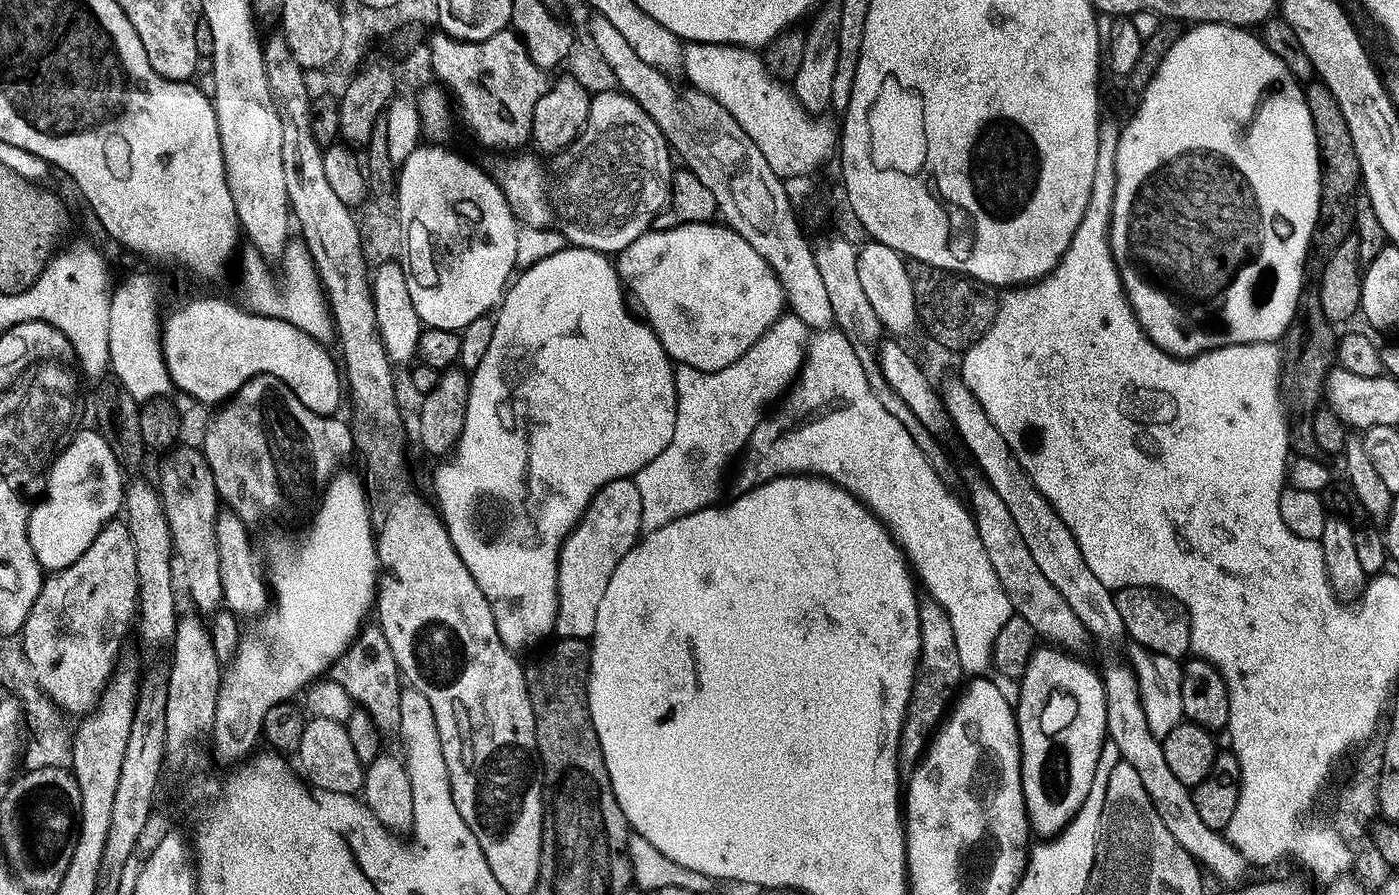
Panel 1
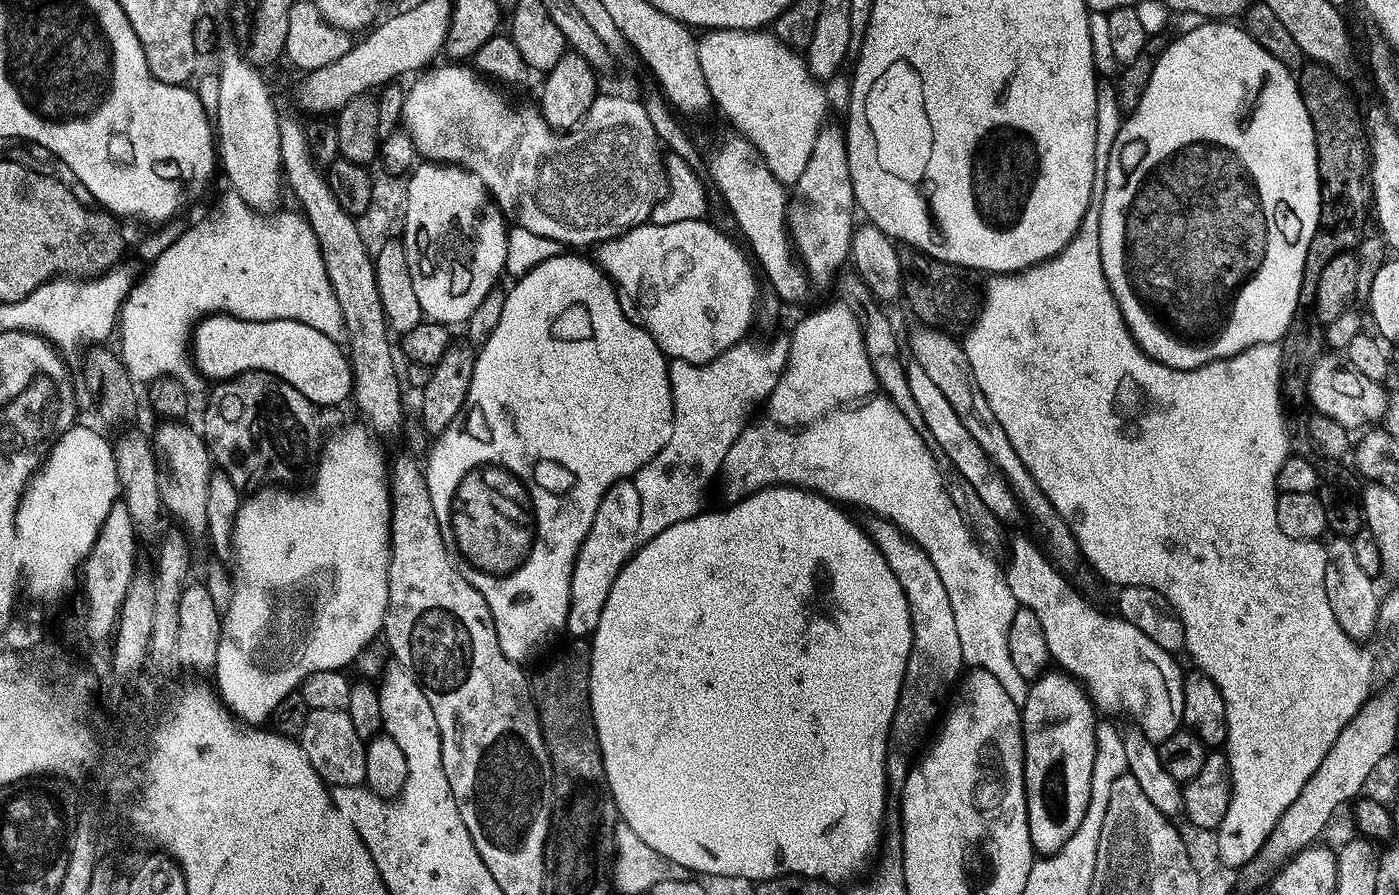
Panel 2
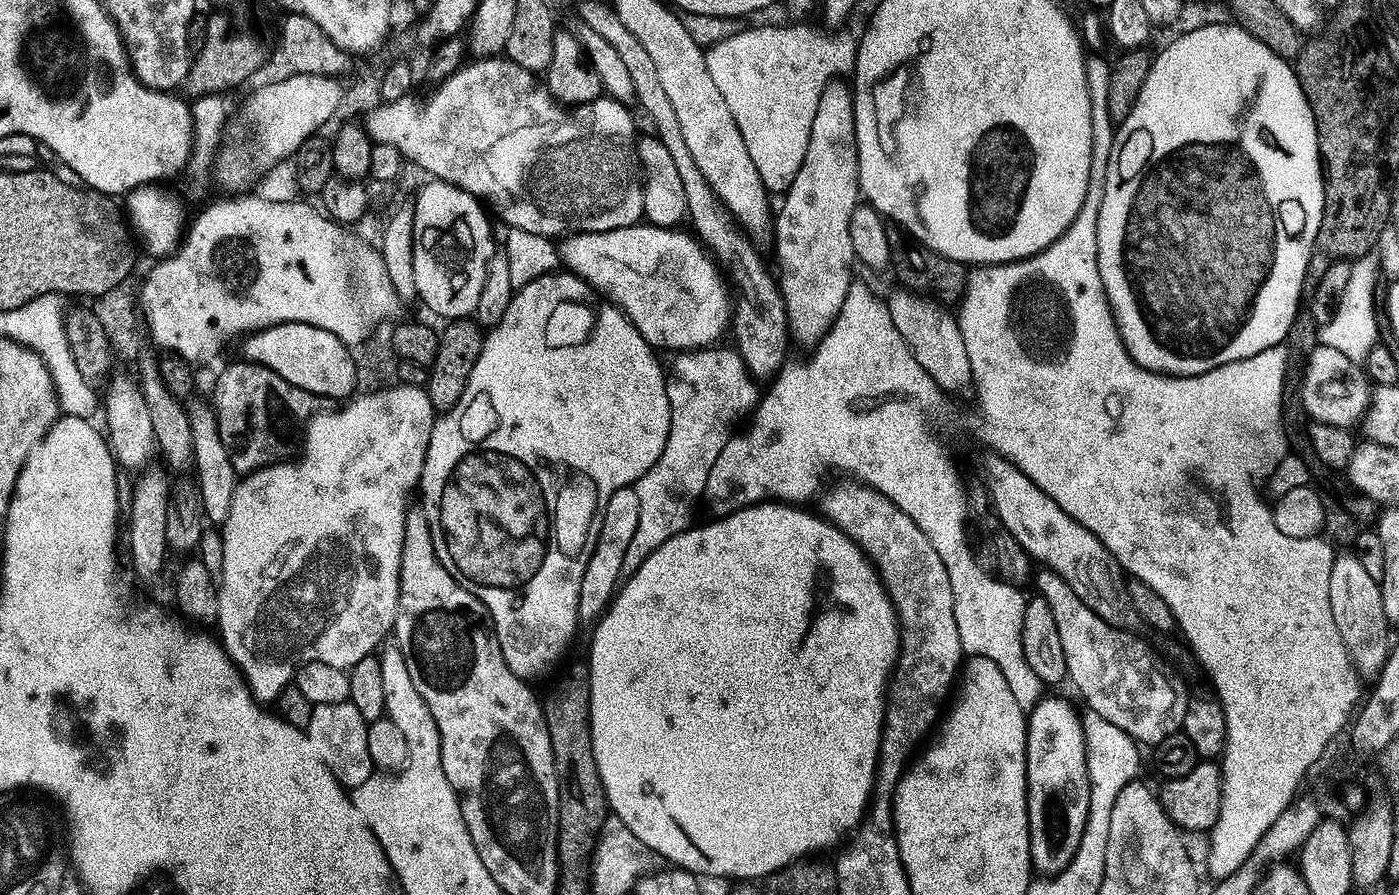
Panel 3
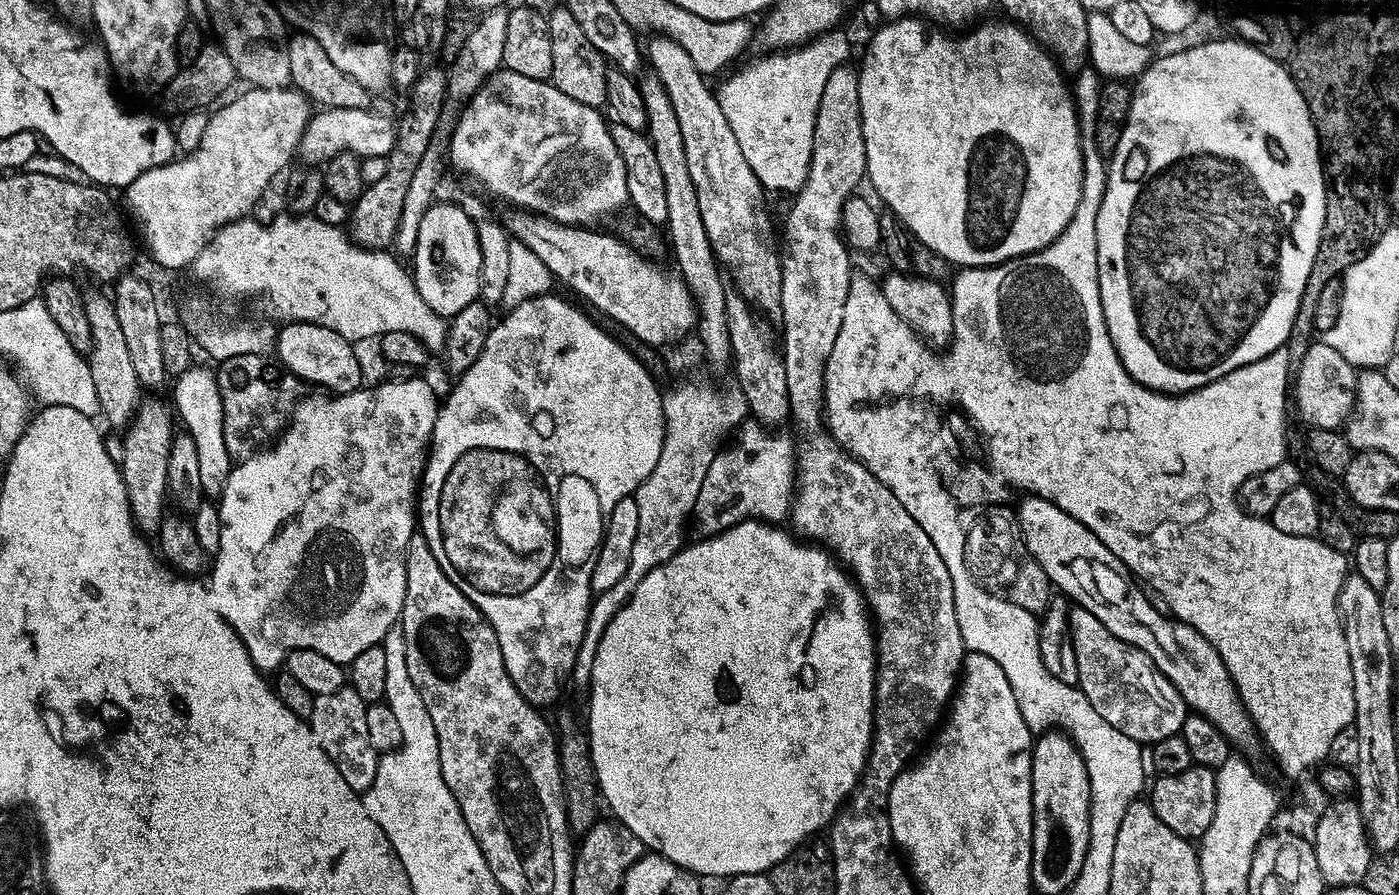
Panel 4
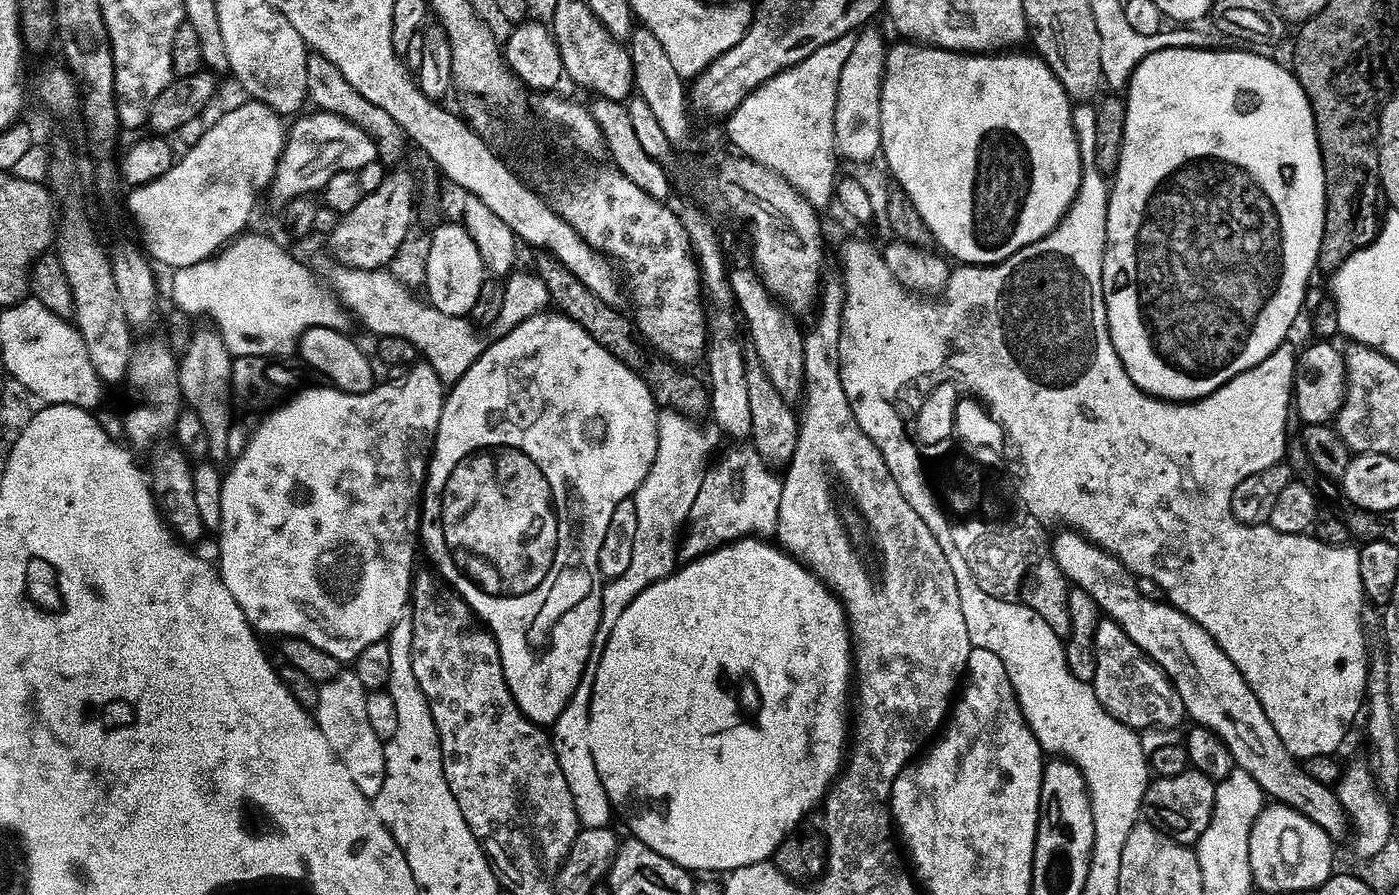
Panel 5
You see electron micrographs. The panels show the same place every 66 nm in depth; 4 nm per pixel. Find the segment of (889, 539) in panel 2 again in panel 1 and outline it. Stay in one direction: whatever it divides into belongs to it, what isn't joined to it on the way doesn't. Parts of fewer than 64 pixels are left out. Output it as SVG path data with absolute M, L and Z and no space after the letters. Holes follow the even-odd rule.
M925 599L920 606L920 662L916 665L916 680L912 683L908 712L900 731L898 763L901 773L911 773L919 764L930 737L945 719L953 703L954 693L961 687L960 676L962 677L962 669L958 662L958 646L954 646L954 632L950 630L948 615L935 600Z

